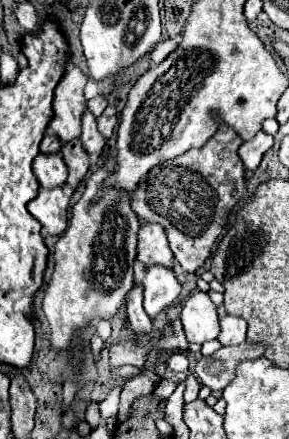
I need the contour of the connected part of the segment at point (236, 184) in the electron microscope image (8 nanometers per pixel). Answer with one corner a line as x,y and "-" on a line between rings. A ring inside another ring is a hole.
220,127
214,137
200,149
192,149
160,167
142,179
134,193
132,209
144,221
160,223
166,231
174,259
182,271
194,273
210,257
212,247
226,225
228,213
246,195
244,165
238,157
242,139
230,127

